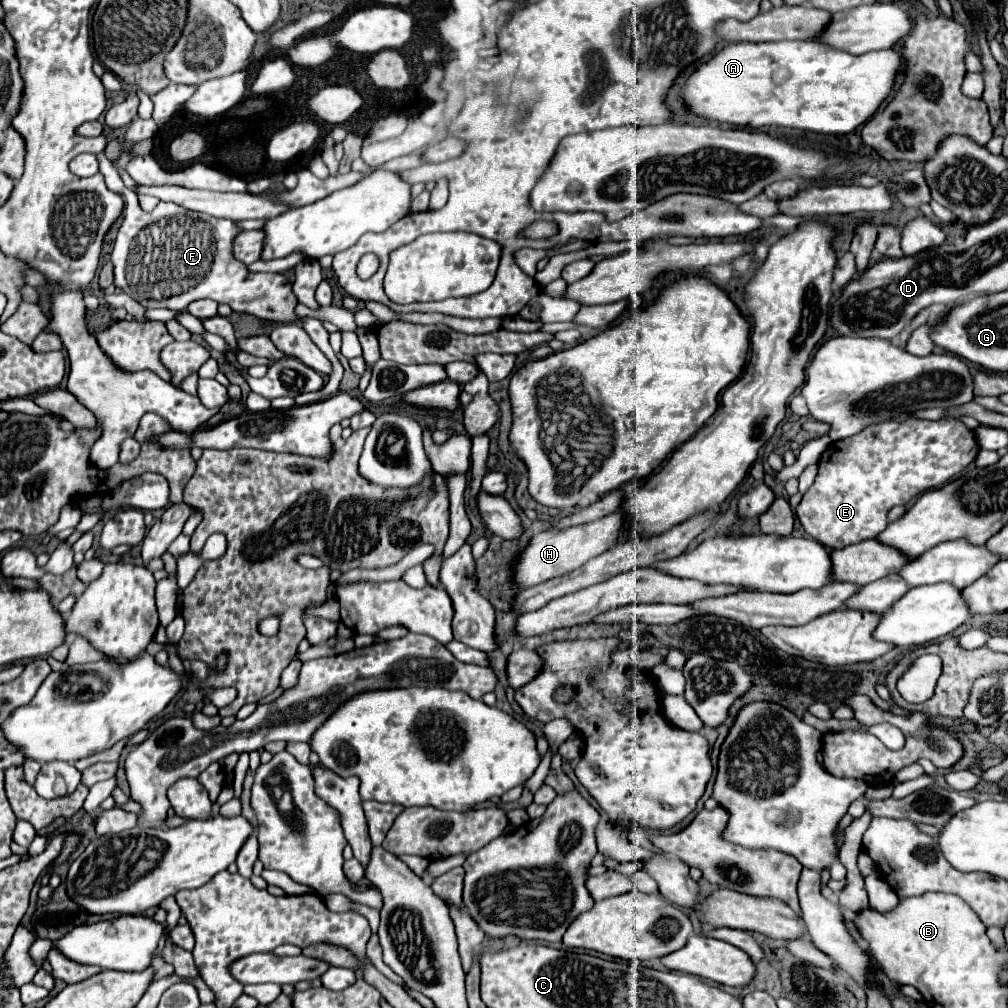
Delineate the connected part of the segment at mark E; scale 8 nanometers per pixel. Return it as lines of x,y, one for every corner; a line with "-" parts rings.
908,418
904,422
878,422
870,424
856,436
832,442
818,464
818,476
814,484
804,494
802,502
796,508
796,516
812,538
828,548
846,548
850,544
862,542
866,538
876,538
886,526
886,514
894,506
908,506
924,490
940,488
958,476
968,464
974,462
978,454
978,442
974,432
960,420
916,420

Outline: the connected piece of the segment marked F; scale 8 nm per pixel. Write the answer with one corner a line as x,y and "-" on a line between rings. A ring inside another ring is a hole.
104,151
97,159
107,187
124,196
126,202
122,226
112,250
116,288
122,288
144,308
184,310
192,300
210,298
228,304
234,312
252,314
264,320
296,320
294,308
298,300
292,292
292,280
286,274
250,272
246,264
234,258
232,244
242,230
232,220
192,212
172,202
160,202
152,212
144,212
138,204
138,196
124,185

